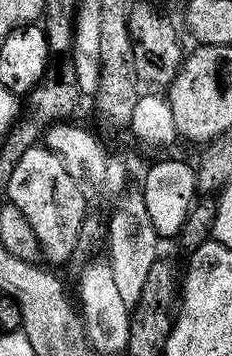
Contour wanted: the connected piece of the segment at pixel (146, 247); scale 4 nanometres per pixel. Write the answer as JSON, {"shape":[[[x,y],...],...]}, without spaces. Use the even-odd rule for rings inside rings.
{"shape":[[[128,191],[119,201],[113,216],[109,216],[106,225],[106,241],[109,244],[107,255],[113,270],[113,279],[118,293],[125,306],[132,310],[141,298],[141,291],[145,285],[151,266],[159,257],[158,244],[161,238],[153,230],[148,211],[145,210],[144,198],[140,191]]]}

